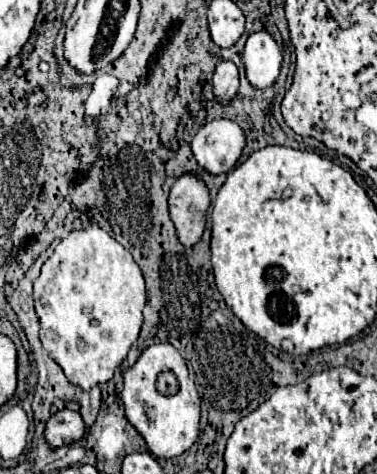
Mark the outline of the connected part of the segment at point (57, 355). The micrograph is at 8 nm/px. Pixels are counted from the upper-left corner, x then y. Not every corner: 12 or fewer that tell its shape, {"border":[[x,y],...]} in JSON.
{"border":[[99,226],[63,238],[35,288],[41,342],[83,390],[139,338],[133,256]]}

